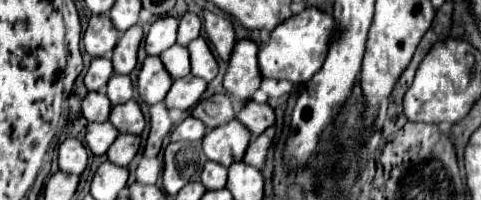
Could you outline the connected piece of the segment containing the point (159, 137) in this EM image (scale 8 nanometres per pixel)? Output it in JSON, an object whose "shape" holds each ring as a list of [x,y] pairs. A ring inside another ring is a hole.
{"shape":[[[163,102],[151,106],[151,132],[149,132],[149,140],[145,146],[145,156],[151,158],[151,156],[159,154],[161,144],[163,144],[165,136],[171,132],[171,128],[173,128],[173,122],[169,118],[167,106]]]}

